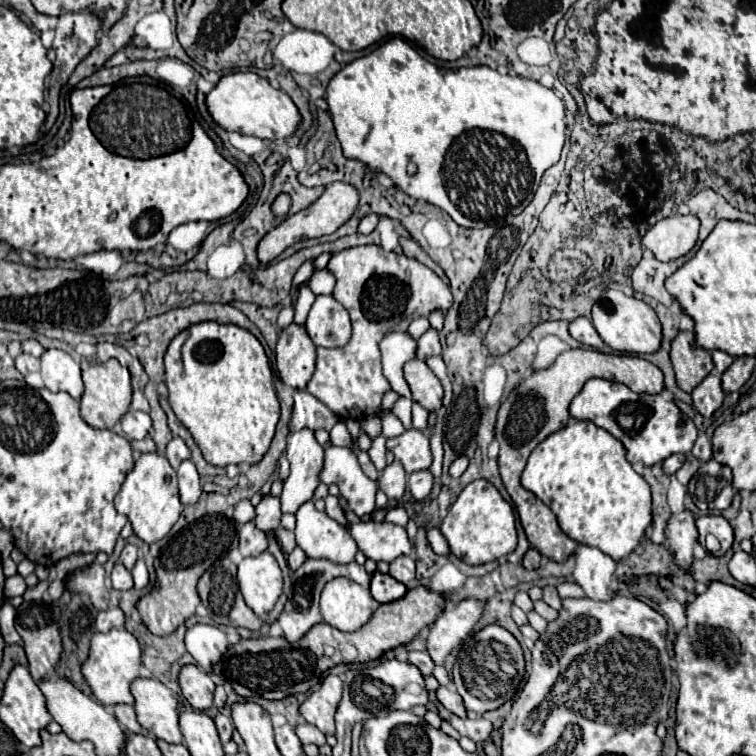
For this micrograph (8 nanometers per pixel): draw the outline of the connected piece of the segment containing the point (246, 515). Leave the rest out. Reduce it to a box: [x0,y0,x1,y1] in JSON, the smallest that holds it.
[235,500,253,524]

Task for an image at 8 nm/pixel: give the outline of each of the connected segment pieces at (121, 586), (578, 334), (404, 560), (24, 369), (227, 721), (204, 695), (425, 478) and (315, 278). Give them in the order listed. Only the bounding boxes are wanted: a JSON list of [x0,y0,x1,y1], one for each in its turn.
[[111,562,133,590],[569,318,605,348],[389,556,415,584],[15,354,39,374],[215,712,235,742],[179,666,215,710],[408,470,433,500],[307,268,335,294]]

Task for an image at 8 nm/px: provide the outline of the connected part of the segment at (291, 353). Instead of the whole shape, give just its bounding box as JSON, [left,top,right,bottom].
[277,322,317,390]

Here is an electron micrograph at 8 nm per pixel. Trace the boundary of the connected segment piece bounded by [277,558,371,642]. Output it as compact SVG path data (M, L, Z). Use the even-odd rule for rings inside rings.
M305 560L305 564L301 564L301 568L297 568L295 572L291 572L291 586L285 590L287 594L287 602L283 612L277 618L277 624L283 628L283 636L289 642L297 642L305 632L309 632L309 628L313 628L315 624L319 624L323 618L319 614L319 594L325 588L325 584L337 576L355 580L357 584L369 588L371 576L365 572L365 566L351 562L351 564L333 564L331 560Z

